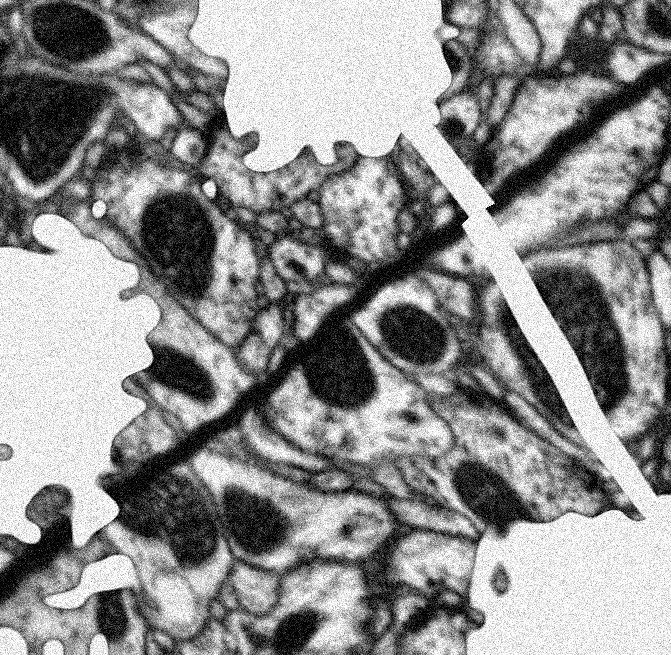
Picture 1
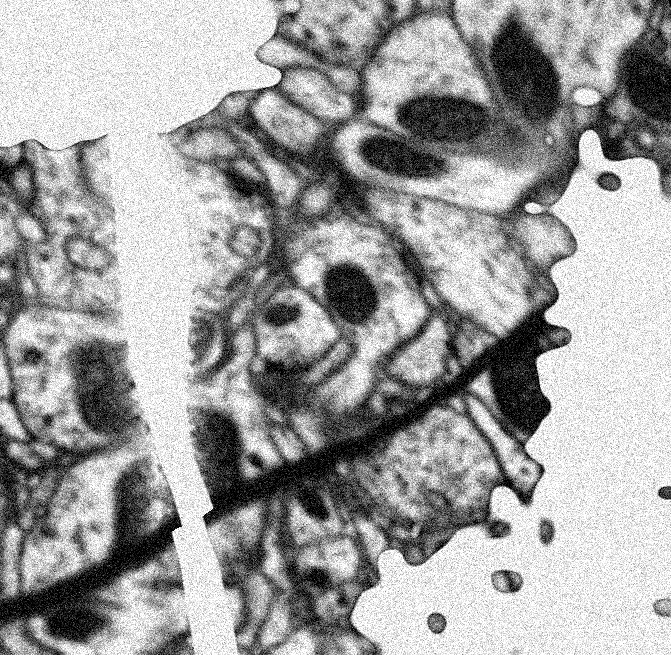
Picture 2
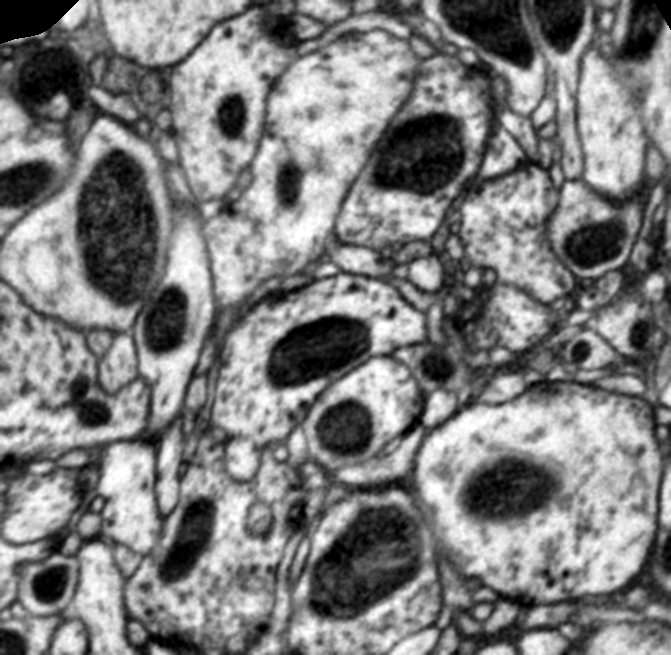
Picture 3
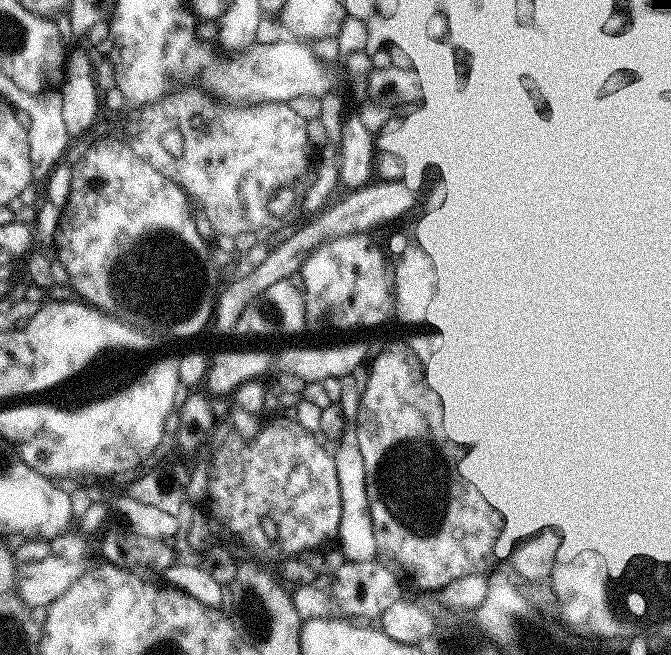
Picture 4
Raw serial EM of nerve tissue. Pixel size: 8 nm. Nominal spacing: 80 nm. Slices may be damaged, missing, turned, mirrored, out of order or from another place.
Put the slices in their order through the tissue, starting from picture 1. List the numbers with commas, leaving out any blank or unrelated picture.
1, 3, 2, 4

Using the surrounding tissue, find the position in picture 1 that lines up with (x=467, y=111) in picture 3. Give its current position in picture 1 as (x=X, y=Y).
(x=145, y=176)

